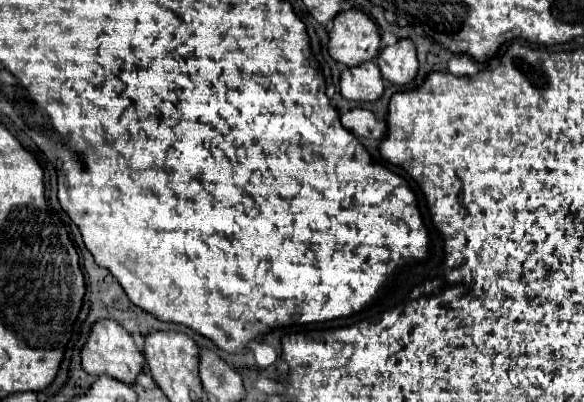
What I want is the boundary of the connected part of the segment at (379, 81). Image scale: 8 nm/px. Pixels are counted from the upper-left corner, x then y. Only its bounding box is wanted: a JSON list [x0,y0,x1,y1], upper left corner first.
[340,62,384,102]

